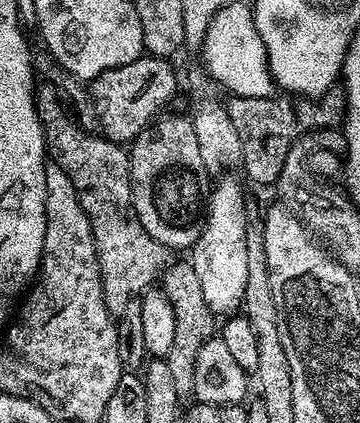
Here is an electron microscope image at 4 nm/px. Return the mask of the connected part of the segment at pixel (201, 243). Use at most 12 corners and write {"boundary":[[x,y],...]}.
{"boundary":[[220,178],[190,262],[227,318],[246,290],[246,198]]}

